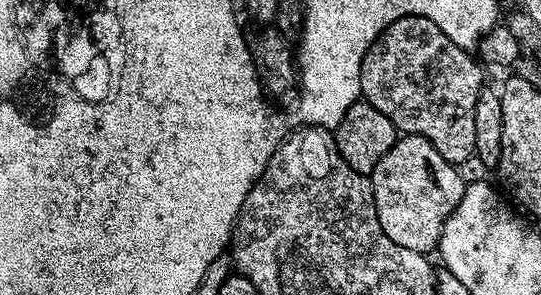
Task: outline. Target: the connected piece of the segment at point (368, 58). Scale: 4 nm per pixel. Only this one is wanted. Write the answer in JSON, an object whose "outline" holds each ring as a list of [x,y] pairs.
{"outline":[[[401,17],[373,40],[361,64],[361,97],[375,111],[383,111],[402,134],[422,137],[455,166],[474,156],[475,103],[483,88],[481,69],[474,54],[459,47],[443,35],[443,31],[426,17]]]}

